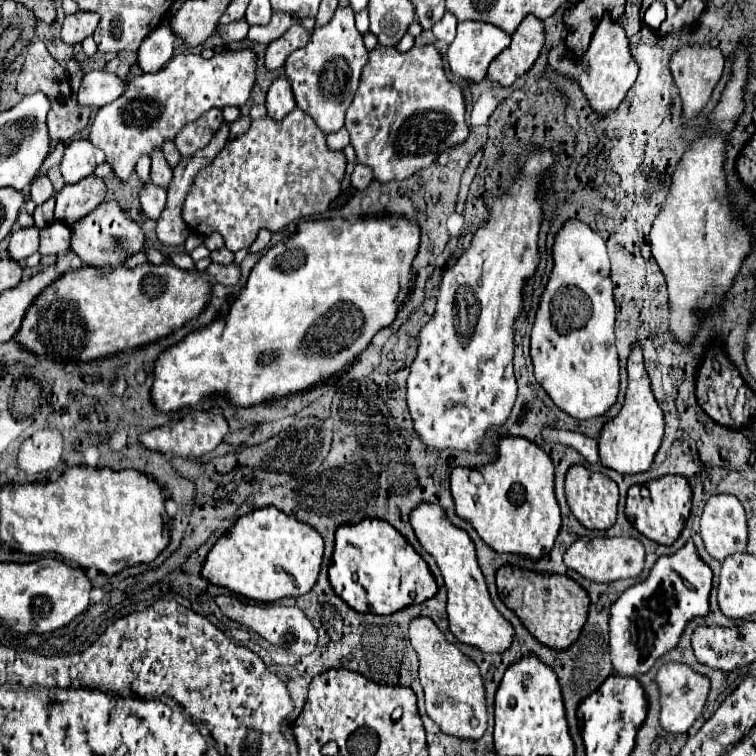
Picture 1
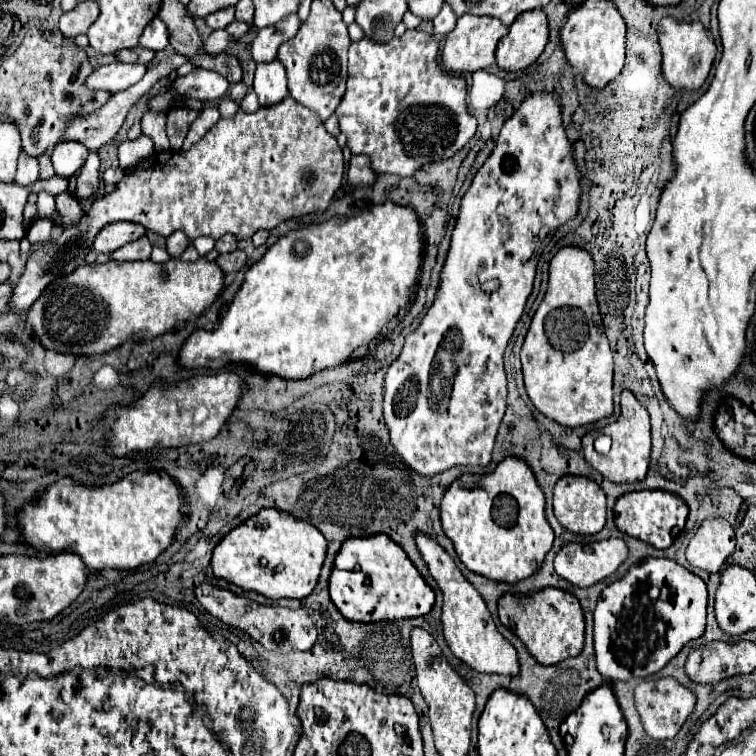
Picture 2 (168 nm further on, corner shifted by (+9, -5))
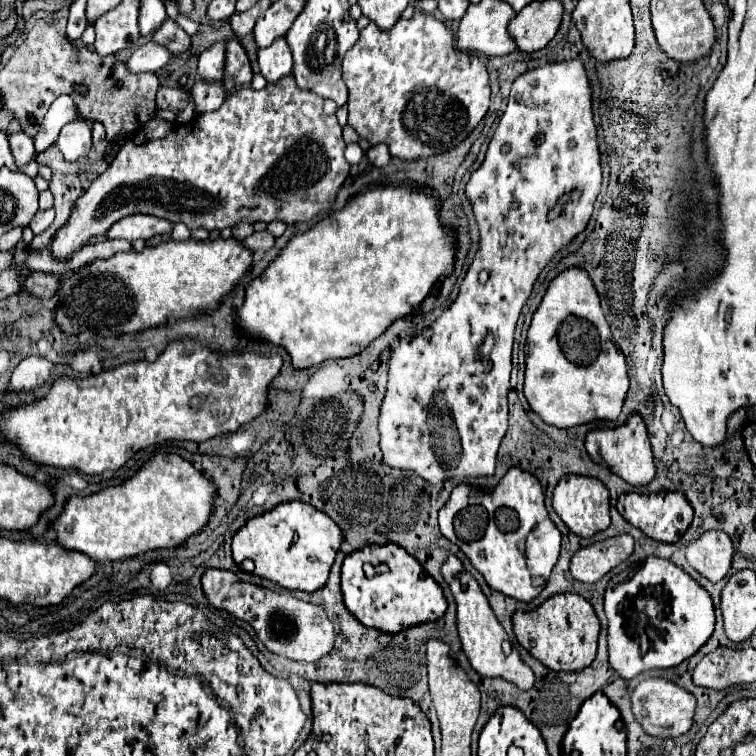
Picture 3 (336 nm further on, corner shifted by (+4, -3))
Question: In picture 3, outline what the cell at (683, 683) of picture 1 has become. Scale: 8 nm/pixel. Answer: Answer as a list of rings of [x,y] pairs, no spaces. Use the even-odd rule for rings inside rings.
[[[649,678],[643,680],[639,686],[635,686],[631,692],[631,704],[633,704],[635,720],[643,726],[643,730],[649,736],[657,736],[657,738],[681,736],[693,724],[695,696],[665,678]]]

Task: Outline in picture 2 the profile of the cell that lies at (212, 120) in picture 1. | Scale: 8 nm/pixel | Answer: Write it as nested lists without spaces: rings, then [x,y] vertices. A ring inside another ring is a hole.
[[[178,108],[178,112],[170,112],[166,116],[168,124],[166,124],[166,132],[168,132],[168,140],[170,140],[170,148],[172,150],[180,150],[182,142],[190,130],[190,124],[198,118],[198,112],[192,108]]]

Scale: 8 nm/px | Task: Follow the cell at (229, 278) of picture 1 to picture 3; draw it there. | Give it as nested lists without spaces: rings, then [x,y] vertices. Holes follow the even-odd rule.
[[[261,230],[261,232],[253,232],[247,240],[245,240],[245,246],[251,248],[253,252],[267,252],[269,248],[273,248],[275,244],[275,236],[267,230]]]

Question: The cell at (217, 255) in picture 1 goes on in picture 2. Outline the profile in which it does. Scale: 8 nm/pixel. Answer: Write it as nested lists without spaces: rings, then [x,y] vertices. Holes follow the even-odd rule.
[[[226,234],[220,240],[216,240],[216,246],[214,248],[218,250],[218,254],[228,254],[228,252],[234,252],[238,248],[238,242],[236,242],[234,236]]]

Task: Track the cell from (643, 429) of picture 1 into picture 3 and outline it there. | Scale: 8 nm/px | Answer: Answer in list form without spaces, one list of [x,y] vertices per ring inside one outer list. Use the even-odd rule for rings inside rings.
[[[637,414],[629,416],[629,420],[623,426],[617,426],[613,430],[603,430],[603,434],[595,434],[595,430],[589,432],[585,438],[585,450],[591,456],[591,460],[605,464],[617,476],[621,476],[625,482],[629,482],[633,486],[649,484],[657,470],[655,458],[653,458],[653,452],[649,446],[649,438],[647,438],[647,428],[643,424],[641,416],[637,416]]]

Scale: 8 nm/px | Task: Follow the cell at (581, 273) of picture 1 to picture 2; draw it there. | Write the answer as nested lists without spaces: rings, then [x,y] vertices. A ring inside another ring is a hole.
[[[564,246],[550,260],[550,280],[544,300],[532,316],[528,334],[522,344],[522,372],[526,392],[538,412],[562,426],[584,426],[602,420],[614,412],[612,406],[612,350],[608,346],[602,316],[596,298],[596,268],[590,252],[578,246]]]

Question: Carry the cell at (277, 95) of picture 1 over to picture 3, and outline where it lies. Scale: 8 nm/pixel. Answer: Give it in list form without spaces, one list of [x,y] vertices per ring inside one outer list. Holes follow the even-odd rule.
[[[281,36],[279,40],[273,40],[273,44],[267,48],[259,48],[259,68],[261,68],[261,74],[267,78],[267,82],[271,84],[291,74],[293,60],[291,60],[291,50],[285,36]]]

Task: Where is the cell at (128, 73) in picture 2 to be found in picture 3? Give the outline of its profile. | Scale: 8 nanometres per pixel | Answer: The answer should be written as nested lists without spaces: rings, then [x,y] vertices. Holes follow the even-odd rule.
[[[155,42],[141,44],[127,62],[129,72],[159,72],[171,60],[171,52]]]

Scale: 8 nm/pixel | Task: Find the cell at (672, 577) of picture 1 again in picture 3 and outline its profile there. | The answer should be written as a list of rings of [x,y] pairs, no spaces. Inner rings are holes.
[[[647,558],[631,578],[613,578],[605,590],[609,622],[609,664],[623,678],[653,668],[675,668],[713,634],[713,602],[687,572],[665,558]]]

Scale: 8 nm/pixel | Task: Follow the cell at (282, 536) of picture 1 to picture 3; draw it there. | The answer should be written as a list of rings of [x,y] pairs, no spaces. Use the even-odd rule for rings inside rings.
[[[283,502],[283,504],[275,506],[273,510],[247,520],[247,524],[233,536],[233,560],[241,566],[243,560],[249,558],[249,560],[253,560],[255,574],[259,578],[277,582],[291,590],[315,592],[327,584],[335,554],[337,554],[341,542],[343,542],[341,528],[325,512],[319,512],[317,508],[313,508],[311,504],[305,504],[305,502]]]

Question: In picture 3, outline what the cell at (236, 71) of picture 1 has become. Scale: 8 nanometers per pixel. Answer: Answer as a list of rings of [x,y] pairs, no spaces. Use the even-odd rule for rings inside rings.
[[[219,40],[199,56],[197,70],[205,80],[221,80],[225,68],[225,42]]]

